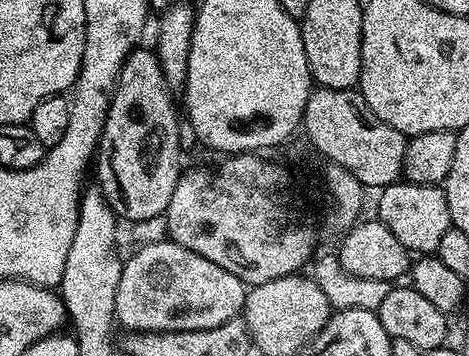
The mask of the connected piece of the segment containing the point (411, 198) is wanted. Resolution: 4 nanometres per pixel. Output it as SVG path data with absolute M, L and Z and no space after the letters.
M399 181L381 188L377 195L378 222L388 225L389 231L400 240L400 245L407 247L412 253L417 253L419 256L434 255L440 240L444 238L444 233L448 233L452 225L445 186Z

